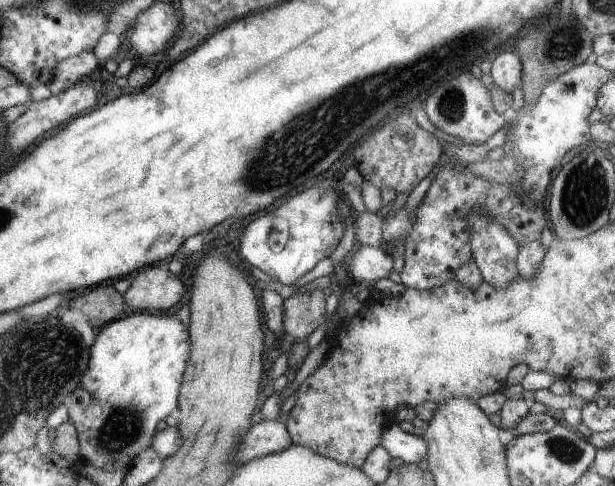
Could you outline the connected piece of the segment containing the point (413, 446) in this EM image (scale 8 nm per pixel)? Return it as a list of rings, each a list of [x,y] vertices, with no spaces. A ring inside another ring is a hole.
[[[396,421],[387,432],[383,432],[380,446],[384,446],[392,457],[400,457],[406,464],[417,464],[428,453],[427,441],[422,436],[408,434]]]

